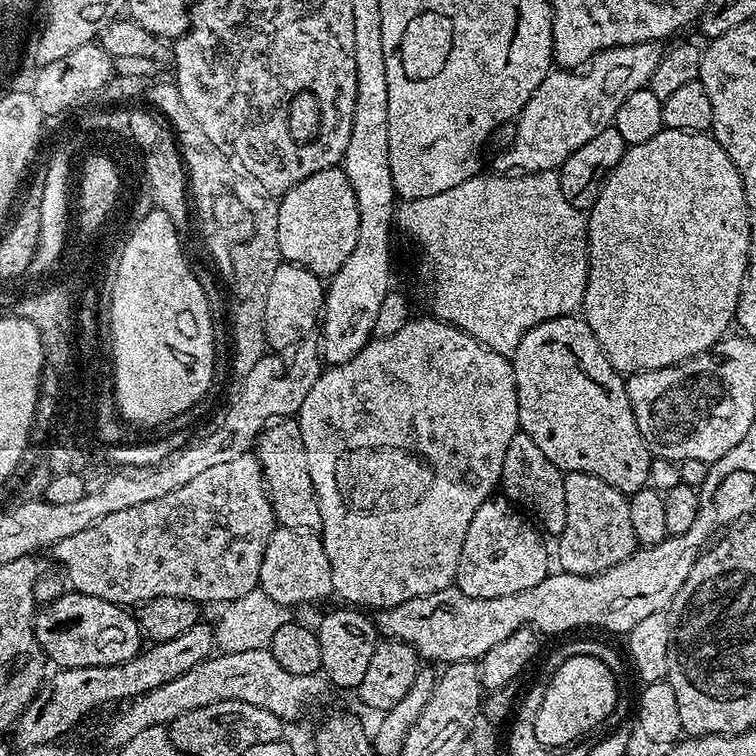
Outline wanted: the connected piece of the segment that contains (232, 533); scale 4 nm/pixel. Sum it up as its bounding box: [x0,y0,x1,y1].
[54,454,277,606]

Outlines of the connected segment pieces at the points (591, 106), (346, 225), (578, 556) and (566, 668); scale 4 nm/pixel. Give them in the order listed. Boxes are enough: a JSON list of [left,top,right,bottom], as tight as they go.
[[504,40,665,172],[278,167,358,278],[554,472,638,576],[534,656,618,750]]

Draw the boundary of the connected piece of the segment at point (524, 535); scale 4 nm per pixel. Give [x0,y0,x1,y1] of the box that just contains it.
[454,498,550,598]

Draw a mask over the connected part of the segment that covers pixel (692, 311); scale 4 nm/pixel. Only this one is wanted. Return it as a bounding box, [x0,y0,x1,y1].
[582,128,754,374]

